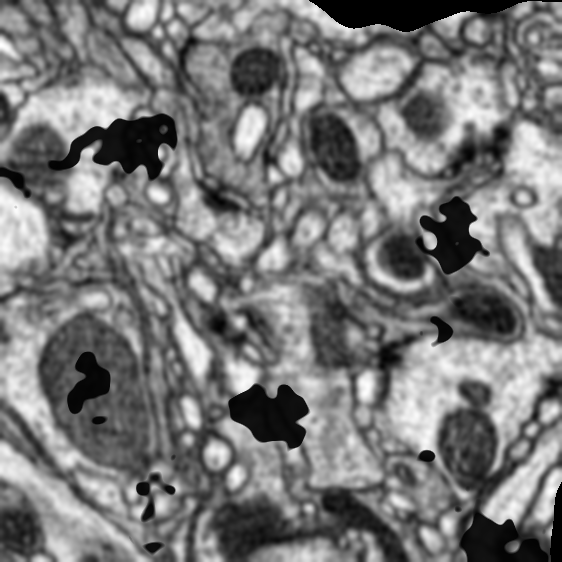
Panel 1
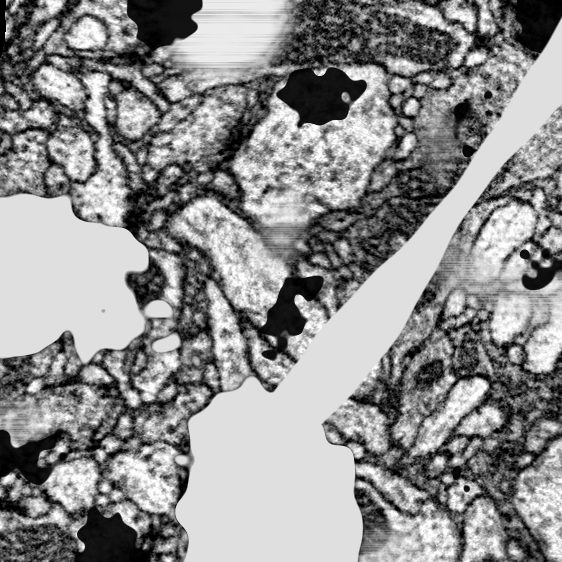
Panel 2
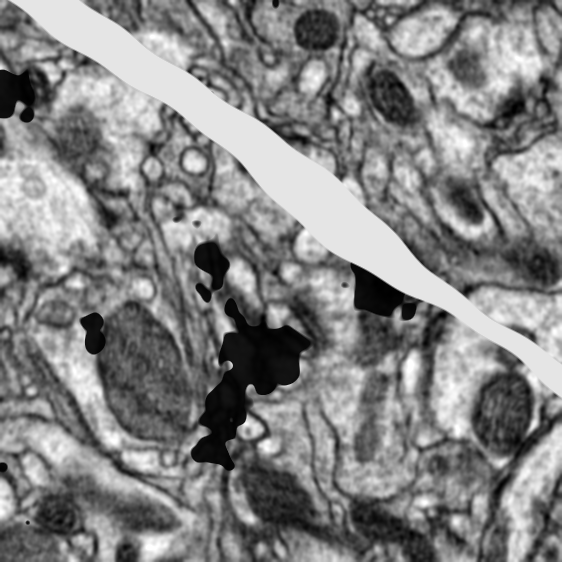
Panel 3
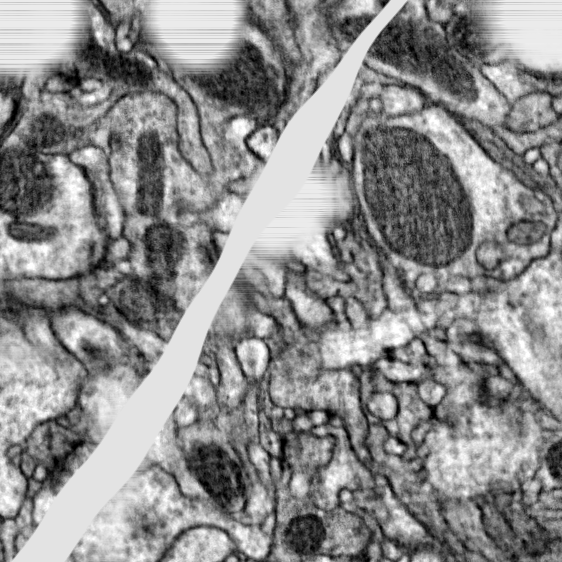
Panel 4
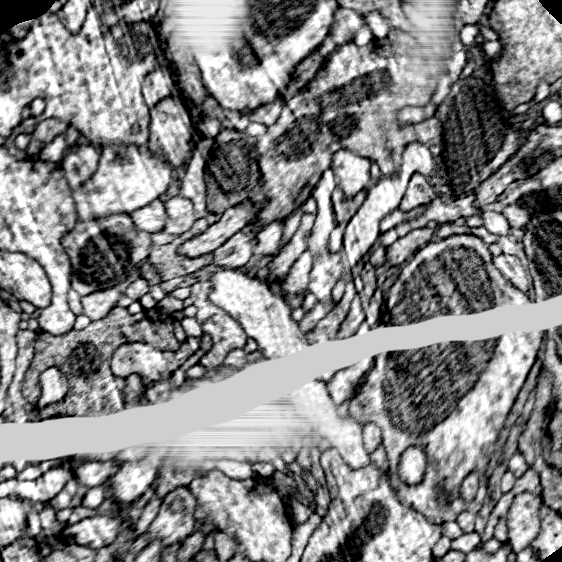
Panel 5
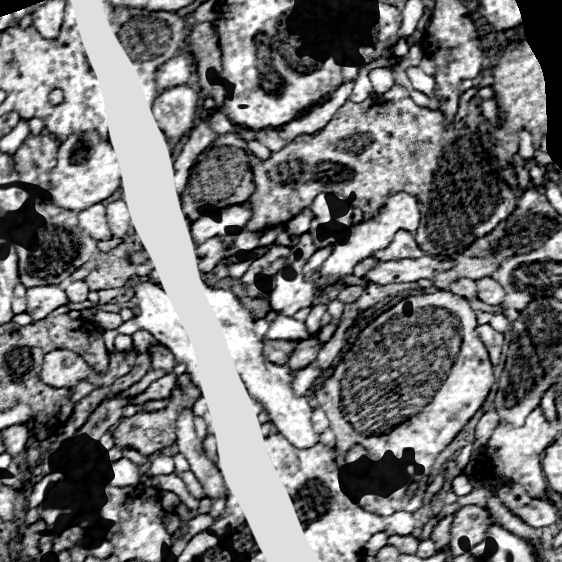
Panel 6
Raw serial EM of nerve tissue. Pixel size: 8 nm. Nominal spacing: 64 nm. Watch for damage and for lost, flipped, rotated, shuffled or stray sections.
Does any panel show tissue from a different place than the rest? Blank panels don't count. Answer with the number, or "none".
2

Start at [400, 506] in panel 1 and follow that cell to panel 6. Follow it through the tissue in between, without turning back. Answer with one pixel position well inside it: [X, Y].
[419, 78]

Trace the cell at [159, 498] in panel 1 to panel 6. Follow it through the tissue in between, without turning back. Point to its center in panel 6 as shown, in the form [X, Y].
[489, 290]

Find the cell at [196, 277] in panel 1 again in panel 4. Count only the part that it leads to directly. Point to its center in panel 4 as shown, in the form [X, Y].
[312, 311]

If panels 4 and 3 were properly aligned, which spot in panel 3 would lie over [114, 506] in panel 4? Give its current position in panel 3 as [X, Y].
[493, 86]

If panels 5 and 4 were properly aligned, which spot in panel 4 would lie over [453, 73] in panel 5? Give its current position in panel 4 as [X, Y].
[154, 69]

